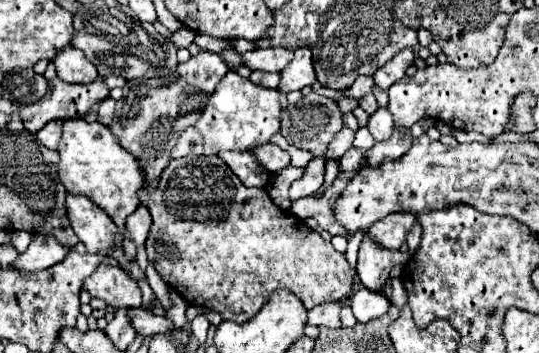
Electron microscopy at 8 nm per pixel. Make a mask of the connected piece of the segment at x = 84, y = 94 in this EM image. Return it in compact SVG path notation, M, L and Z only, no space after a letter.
M54 77L48 81L48 85L48 95L44 95L44 99L36 101L32 107L20 109L20 119L30 133L40 131L48 121L54 119L84 117L94 105L108 97L102 77L88 85L72 85Z

